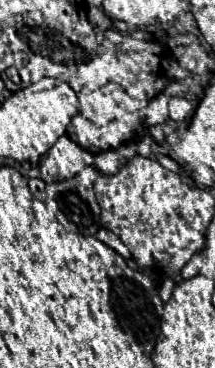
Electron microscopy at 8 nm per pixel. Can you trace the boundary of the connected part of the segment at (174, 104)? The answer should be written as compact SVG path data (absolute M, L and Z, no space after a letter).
M177 96L169 98L169 118L171 120L177 120L177 122L185 120L191 117L193 112L194 106L191 101L177 98Z

